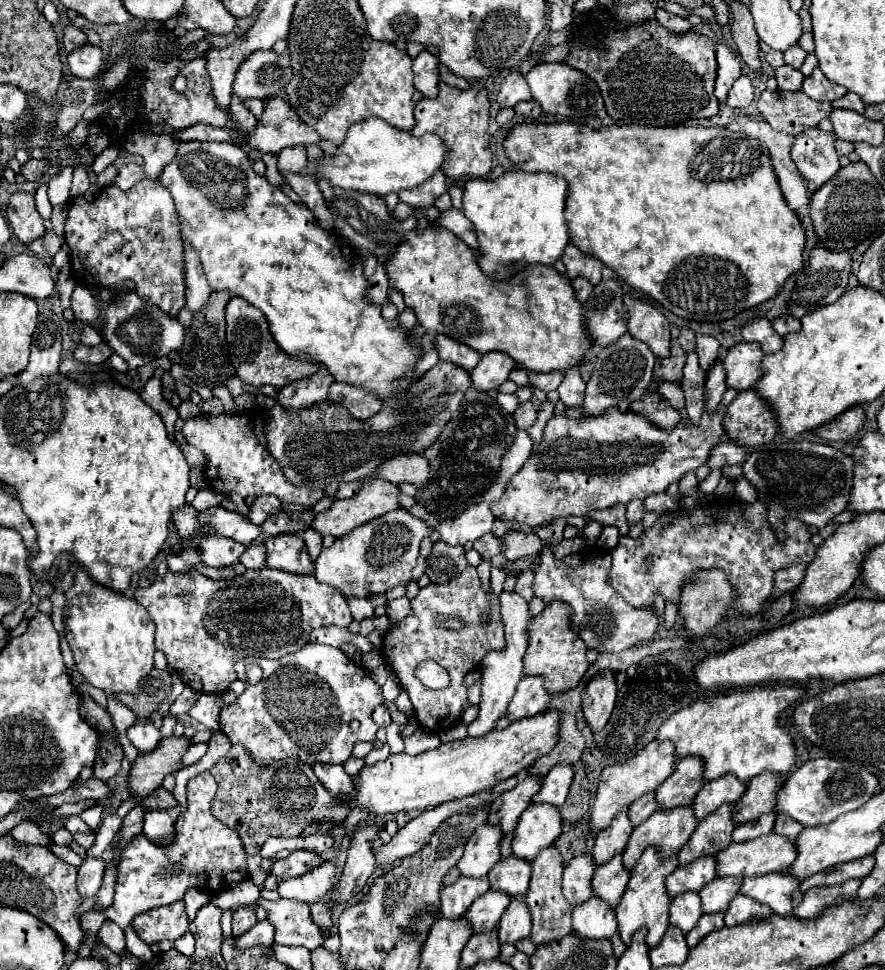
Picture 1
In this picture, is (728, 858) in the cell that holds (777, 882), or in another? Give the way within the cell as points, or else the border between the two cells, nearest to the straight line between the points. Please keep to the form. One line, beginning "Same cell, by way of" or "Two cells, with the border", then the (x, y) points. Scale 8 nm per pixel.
Two cells, with the border (744, 880), (747, 877), (760, 877), (761, 875), (768, 875), (769, 873), (786, 872)

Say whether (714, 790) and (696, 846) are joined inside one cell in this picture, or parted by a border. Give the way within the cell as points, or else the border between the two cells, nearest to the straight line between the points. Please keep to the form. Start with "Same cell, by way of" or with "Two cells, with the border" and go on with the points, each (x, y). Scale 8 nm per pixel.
Two cells, with the border (698, 822), (706, 819), (709, 813), (713, 813), (721, 805), (727, 803), (734, 804)

